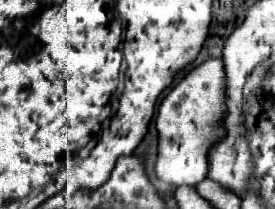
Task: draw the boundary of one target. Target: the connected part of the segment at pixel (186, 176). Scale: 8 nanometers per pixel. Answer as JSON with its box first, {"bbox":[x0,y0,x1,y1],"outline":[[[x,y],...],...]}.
{"bbox":[154,59,224,187],"outline":[[[208,59],[184,75],[184,79],[164,97],[158,107],[158,157],[154,173],[160,181],[174,187],[198,185],[208,171],[206,151],[222,139],[222,107],[224,107],[224,65],[222,59]]]}

